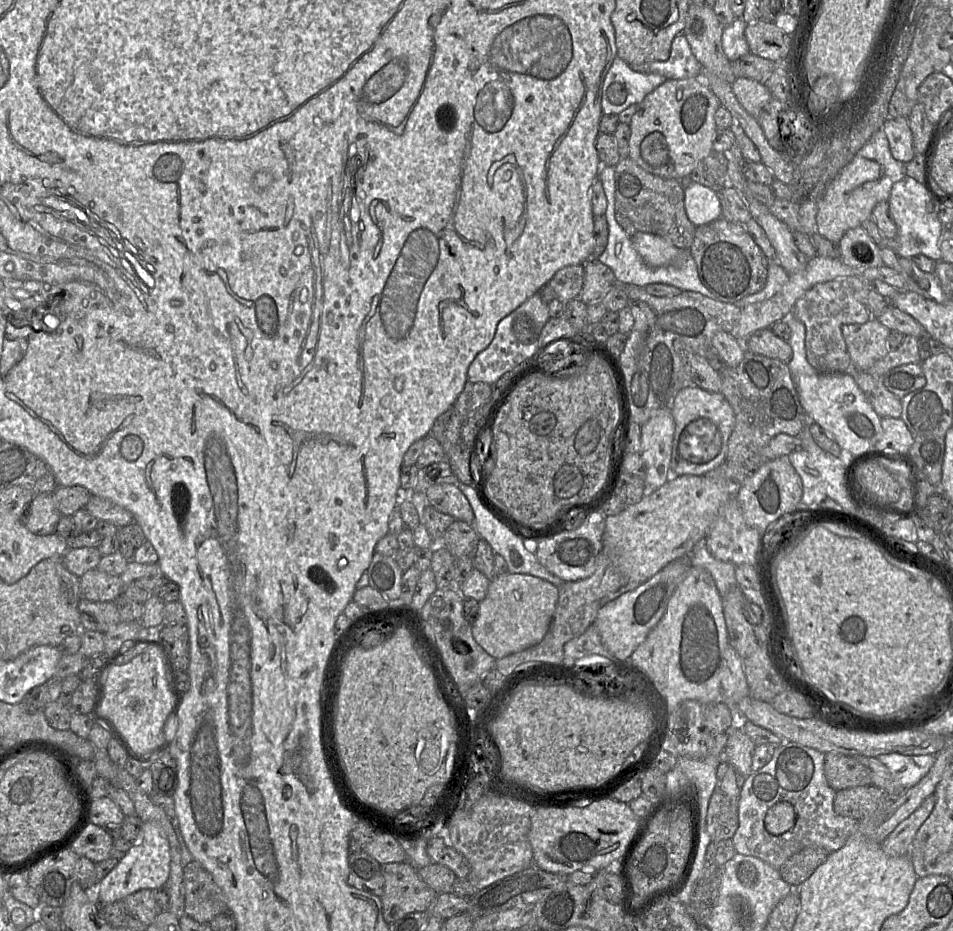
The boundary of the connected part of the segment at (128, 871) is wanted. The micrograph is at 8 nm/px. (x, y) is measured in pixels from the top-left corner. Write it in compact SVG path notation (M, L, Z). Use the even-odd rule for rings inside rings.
M143 822L140 839L133 842L116 867L91 888L91 895L96 897L98 903L112 903L123 900L141 889L161 888L166 884L170 875L170 862L170 846L163 829L157 822Z

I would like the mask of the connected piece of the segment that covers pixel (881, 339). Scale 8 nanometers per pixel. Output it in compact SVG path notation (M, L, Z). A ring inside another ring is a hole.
M876 318L865 324L843 326L842 333L853 369L867 371L890 352L890 331Z

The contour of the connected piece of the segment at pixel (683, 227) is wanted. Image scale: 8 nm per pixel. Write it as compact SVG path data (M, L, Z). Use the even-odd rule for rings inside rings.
M630 157L622 158L615 166L615 218L629 237L638 232L660 236L674 246L689 250L696 226L689 220L685 209L685 195L678 179L665 179L642 169Z

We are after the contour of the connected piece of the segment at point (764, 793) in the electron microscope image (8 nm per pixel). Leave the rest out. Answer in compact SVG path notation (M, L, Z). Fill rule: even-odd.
M783 742L775 747L771 760L762 768L753 771L746 778L741 779L741 789L738 797L738 828L732 837L733 845L737 853L746 856L759 858L772 867L779 869L791 856L808 847L820 847L828 852L834 852L842 848L847 840L858 829L858 820L850 817L843 817L834 811L833 803L836 791L833 790L824 773L825 754L811 747L796 742Z

